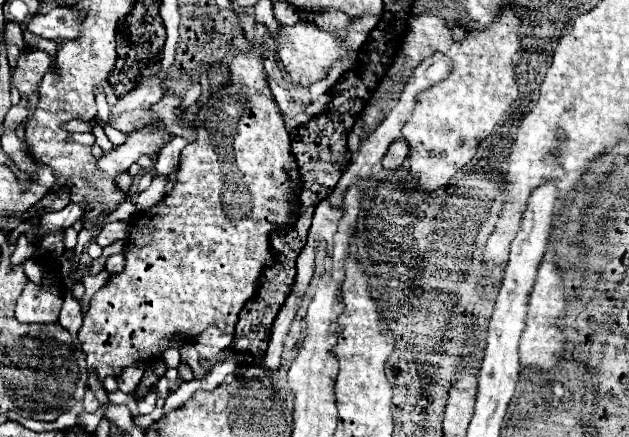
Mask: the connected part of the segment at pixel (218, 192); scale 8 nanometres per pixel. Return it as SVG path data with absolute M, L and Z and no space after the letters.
M254 24L254 32L256 46L250 46L250 52L236 54L230 64L232 84L212 92L208 102L202 104L196 120L198 140L182 150L178 184L162 202L150 208L152 232L136 228L136 220L130 220L130 236L124 252L126 268L122 274L110 276L90 302L78 340L86 354L88 370L96 370L100 380L120 376L122 368L128 364L148 362L160 356L166 348L162 344L166 344L174 332L182 332L186 338L196 338L208 326L232 332L240 308L244 308L254 294L262 270L274 264L270 232L280 226L284 228L294 216L298 206L292 200L296 200L298 176L290 152L290 134L272 100L264 70L260 44L266 38L266 26Z

